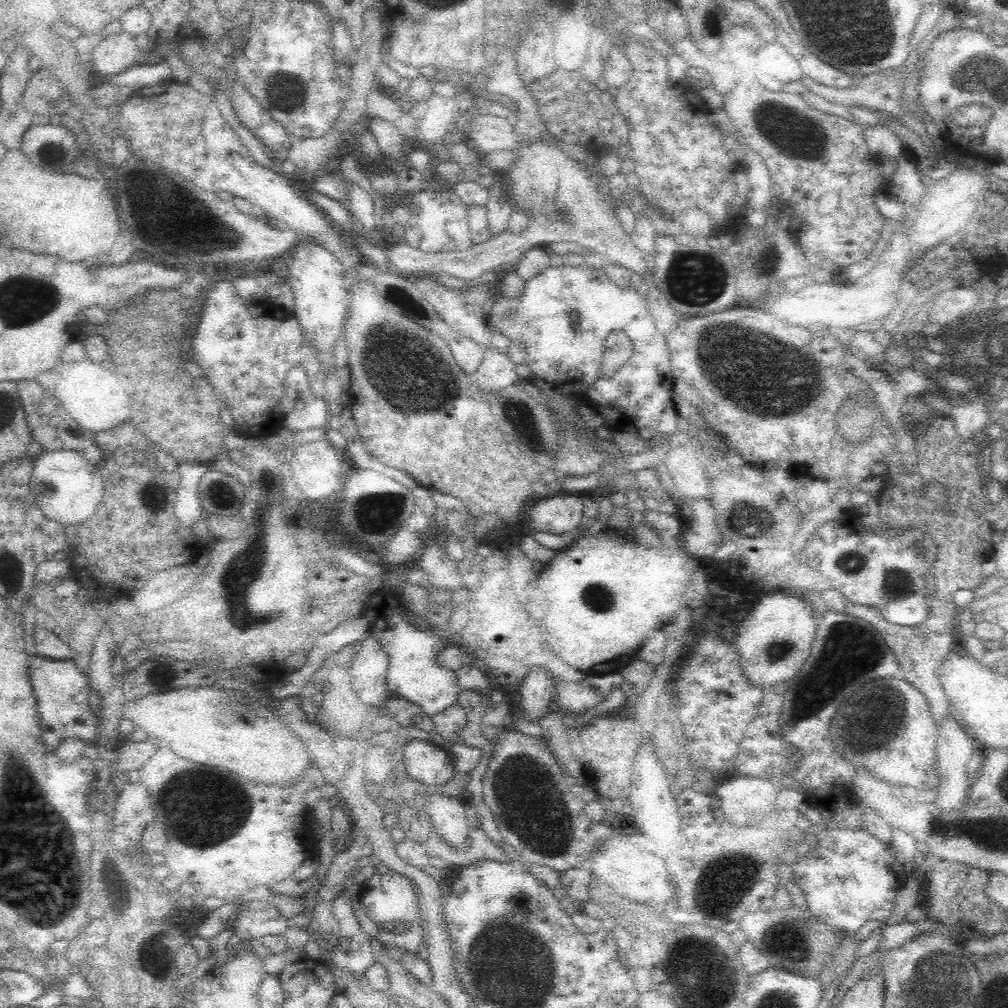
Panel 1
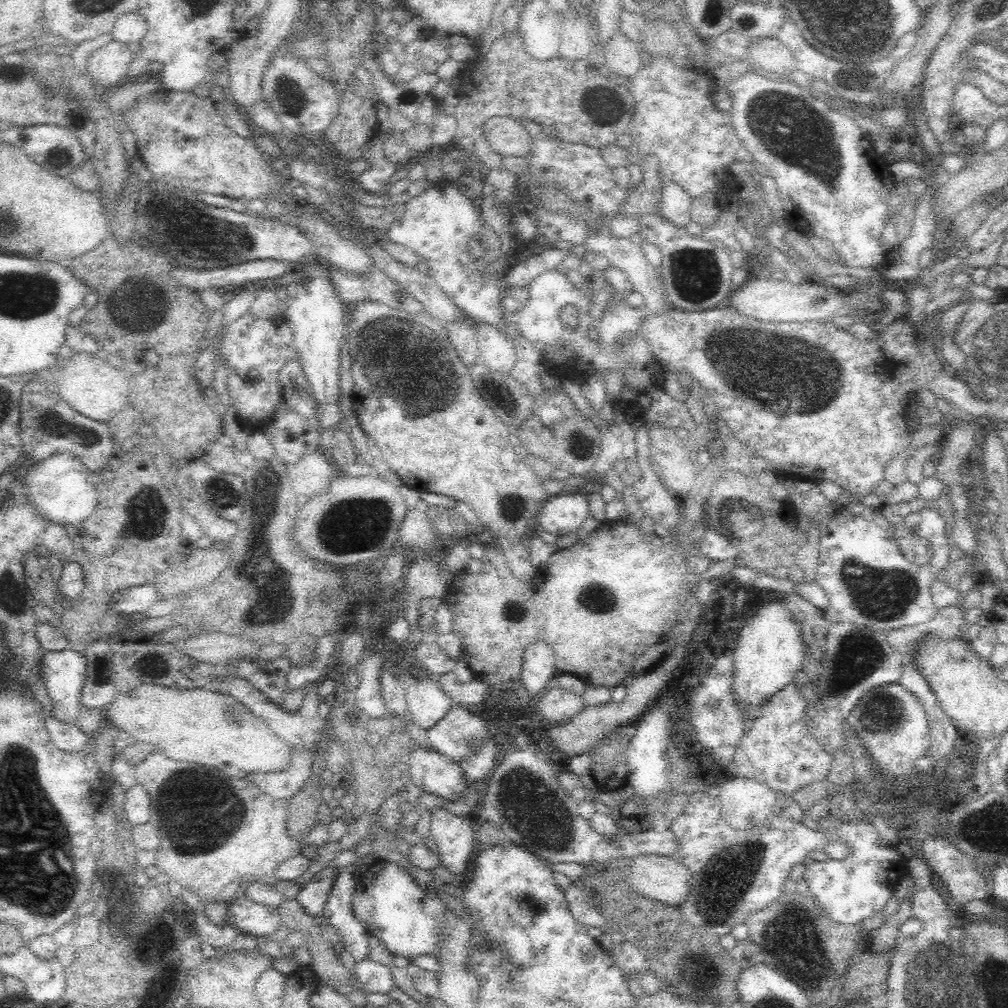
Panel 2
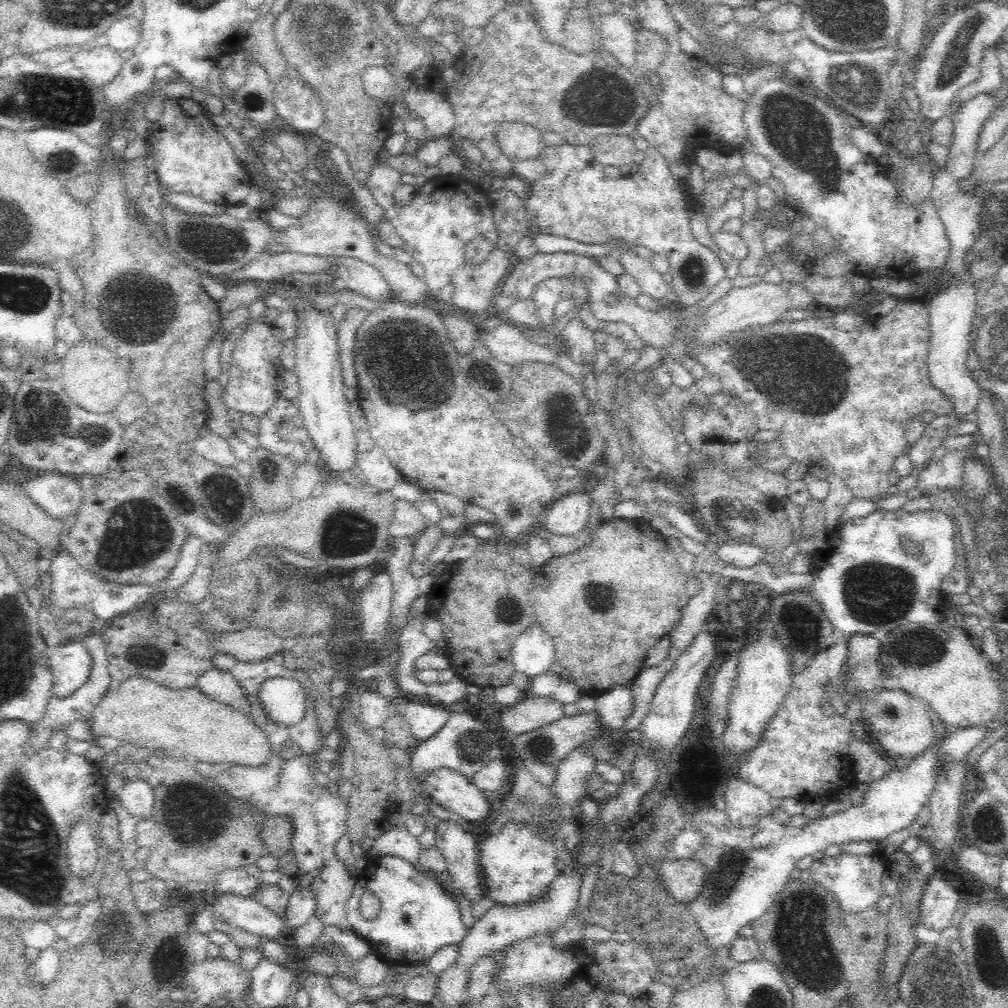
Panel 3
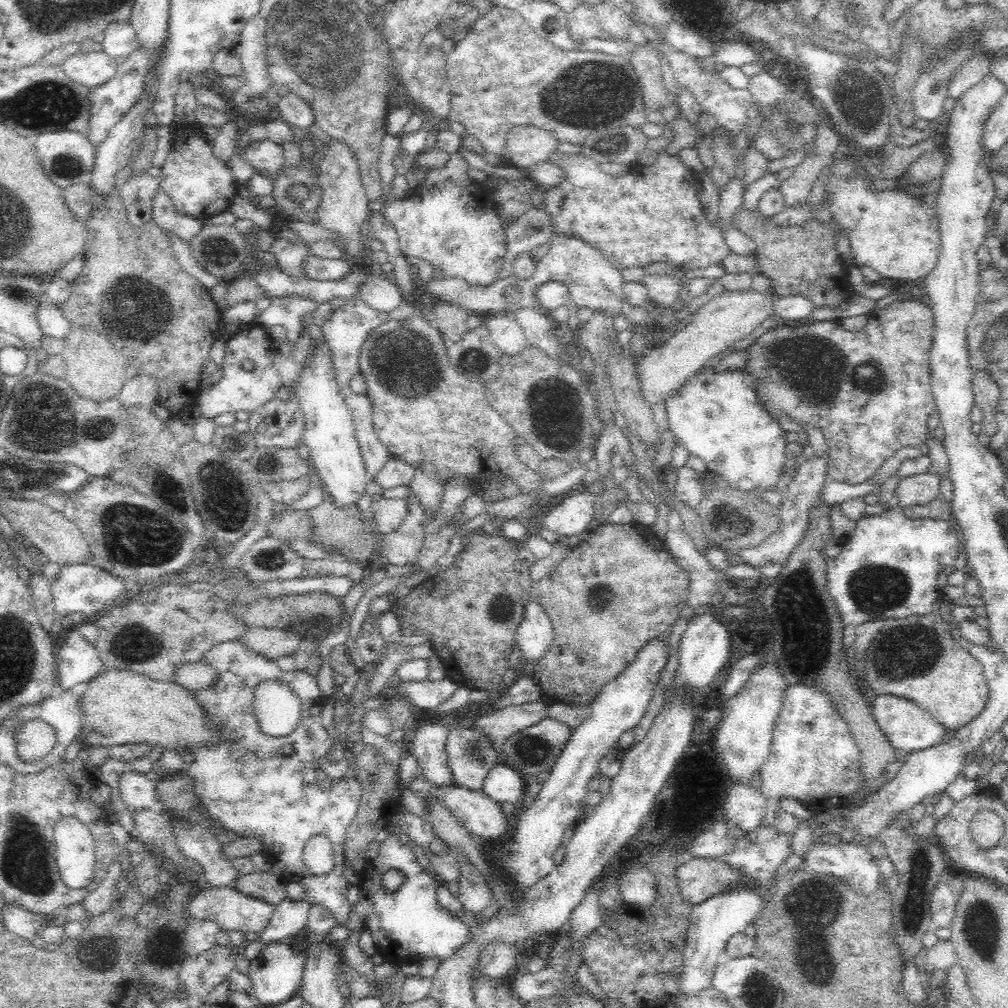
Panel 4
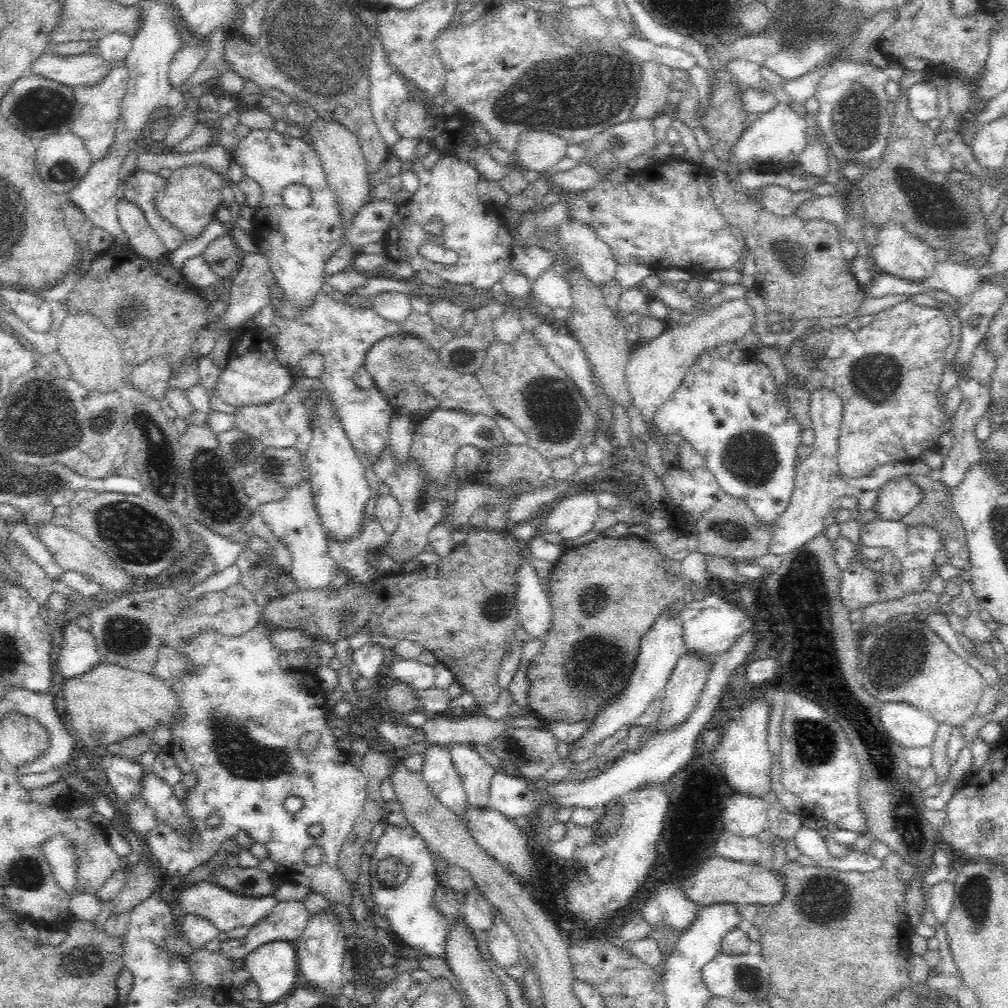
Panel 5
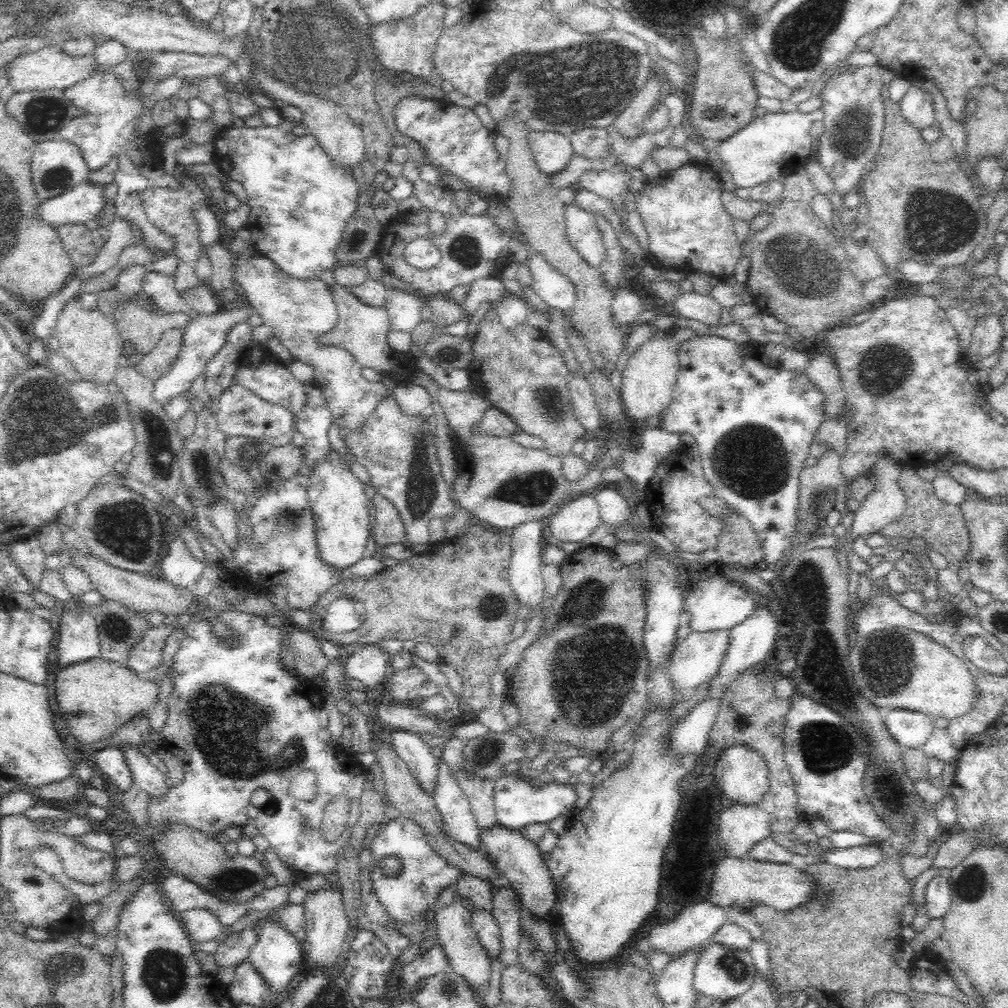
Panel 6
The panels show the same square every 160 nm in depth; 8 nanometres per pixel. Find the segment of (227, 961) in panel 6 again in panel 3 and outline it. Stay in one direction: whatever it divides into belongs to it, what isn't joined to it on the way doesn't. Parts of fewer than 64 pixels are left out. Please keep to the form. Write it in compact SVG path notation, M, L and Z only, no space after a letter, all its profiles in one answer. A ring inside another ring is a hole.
M311 886L297 888L291 894L289 902L288 914L286 914L286 920L283 924L284 931L303 926L316 914L318 902Z

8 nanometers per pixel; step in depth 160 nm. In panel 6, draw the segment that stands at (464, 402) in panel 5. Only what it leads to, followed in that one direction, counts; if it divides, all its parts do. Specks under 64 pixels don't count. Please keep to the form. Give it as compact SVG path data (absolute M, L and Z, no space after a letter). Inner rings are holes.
M336 285L331 293L339 317L334 328L330 328L328 332L318 336L318 343L340 346L348 350L363 367L372 368L382 376L391 378L396 385L413 384L411 378L418 369L416 360L409 351L396 352L386 341L386 333L391 328L387 311L382 306L370 306L370 304L362 302L357 296L346 291L342 285Z

